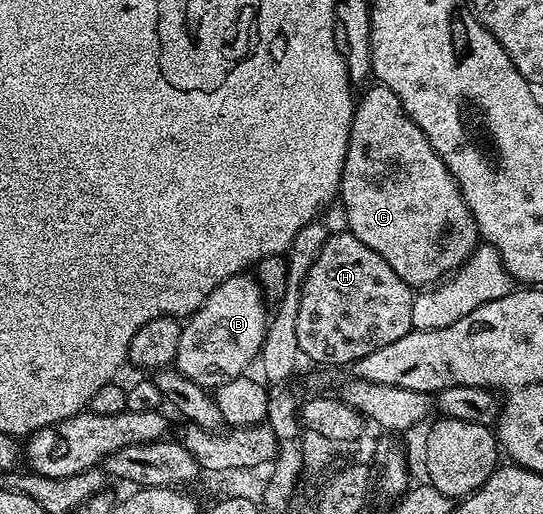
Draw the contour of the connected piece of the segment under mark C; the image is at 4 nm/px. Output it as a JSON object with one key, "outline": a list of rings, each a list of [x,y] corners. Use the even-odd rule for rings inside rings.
{"outline":[[[375,82],[372,85],[363,97],[358,97],[355,106],[338,195],[341,200],[343,196],[343,208],[347,211],[346,227],[351,233],[361,238],[369,250],[377,250],[377,254],[393,266],[401,282],[413,290],[423,290],[450,276],[475,253],[481,243],[479,228],[453,174],[445,162],[441,162],[433,146],[429,146],[429,138],[425,138],[417,122],[405,114],[397,94],[384,84]]]}

